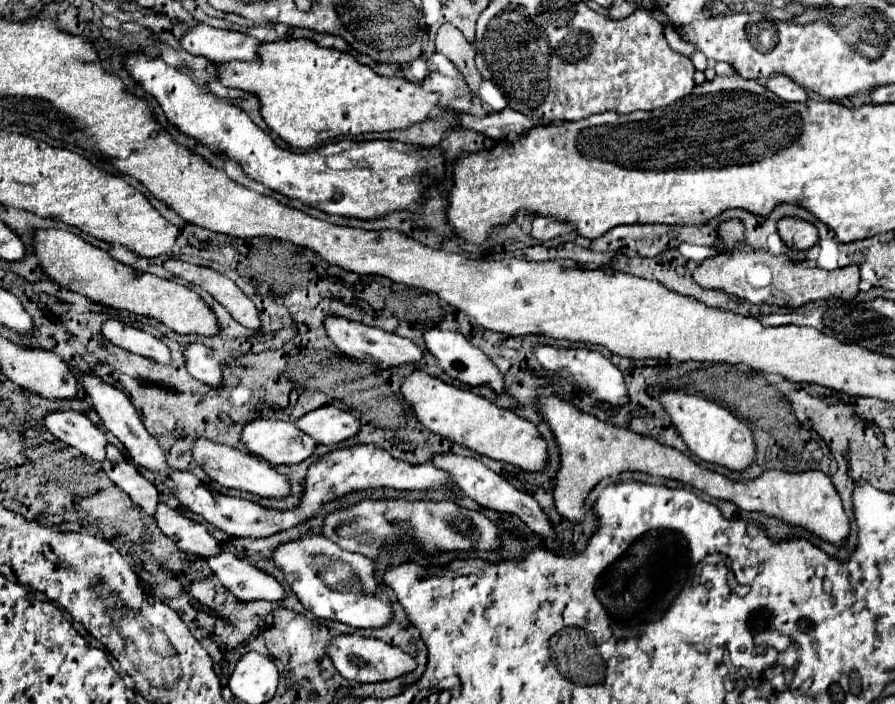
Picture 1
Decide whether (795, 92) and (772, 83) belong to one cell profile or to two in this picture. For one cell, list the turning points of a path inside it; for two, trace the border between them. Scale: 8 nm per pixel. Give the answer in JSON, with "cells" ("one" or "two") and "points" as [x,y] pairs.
{"cells":"one","points":[[793,96]]}

